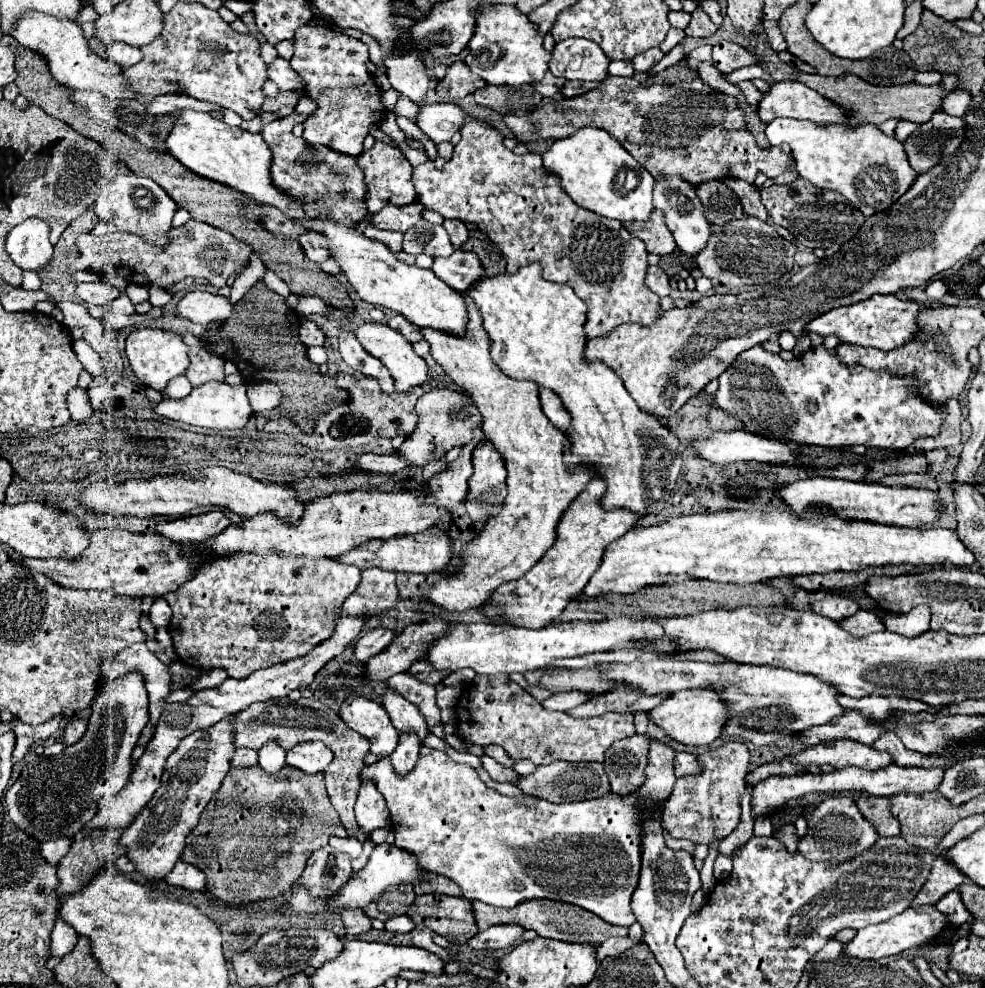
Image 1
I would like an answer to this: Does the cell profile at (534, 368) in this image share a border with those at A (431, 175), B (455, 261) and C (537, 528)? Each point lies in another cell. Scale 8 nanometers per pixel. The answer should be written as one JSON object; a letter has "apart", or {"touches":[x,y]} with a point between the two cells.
{"A":{"touches":[560,283]},"B":{"touches":[476,285]},"C":{"touches":[489,346]}}

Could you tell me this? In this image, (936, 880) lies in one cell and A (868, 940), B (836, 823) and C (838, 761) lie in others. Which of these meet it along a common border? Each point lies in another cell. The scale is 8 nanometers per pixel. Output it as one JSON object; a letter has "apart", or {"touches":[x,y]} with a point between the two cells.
{"A":{"touches":[922,906]},"B":"apart","C":"apart"}

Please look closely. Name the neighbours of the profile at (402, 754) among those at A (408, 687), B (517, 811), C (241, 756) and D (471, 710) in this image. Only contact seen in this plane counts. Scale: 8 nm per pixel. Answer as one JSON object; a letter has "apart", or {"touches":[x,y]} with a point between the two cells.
{"A":"apart","B":{"touches":[398,774]},"C":"apart","D":"apart"}

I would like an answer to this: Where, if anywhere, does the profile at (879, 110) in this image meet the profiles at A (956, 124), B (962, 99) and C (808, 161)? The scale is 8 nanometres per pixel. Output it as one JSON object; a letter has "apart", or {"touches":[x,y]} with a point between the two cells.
{"A":{"touches":[930,117]},"B":{"touches":[941,101]},"C":{"touches":[868,123]}}

